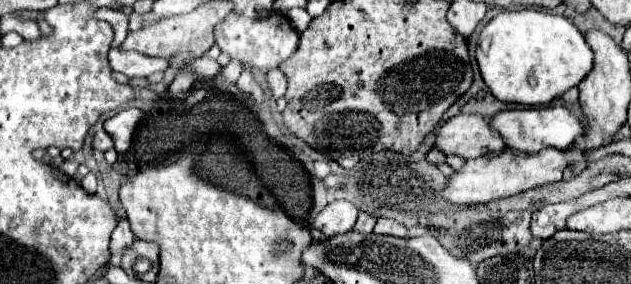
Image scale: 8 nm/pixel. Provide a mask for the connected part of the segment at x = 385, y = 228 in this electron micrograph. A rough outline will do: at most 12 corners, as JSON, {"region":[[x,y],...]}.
{"region":[[378,219],[376,235],[406,237],[406,227],[394,219]]}

